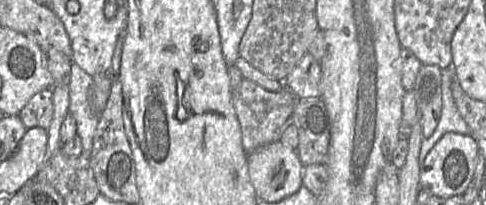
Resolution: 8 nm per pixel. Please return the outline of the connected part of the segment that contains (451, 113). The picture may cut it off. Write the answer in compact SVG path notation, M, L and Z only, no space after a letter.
M452 66L442 69L441 75L441 116L433 134L429 138L422 140L418 161L419 167L423 164L428 152L444 134L448 132L470 134L470 129L460 115L452 96L451 84L454 80L454 71Z

